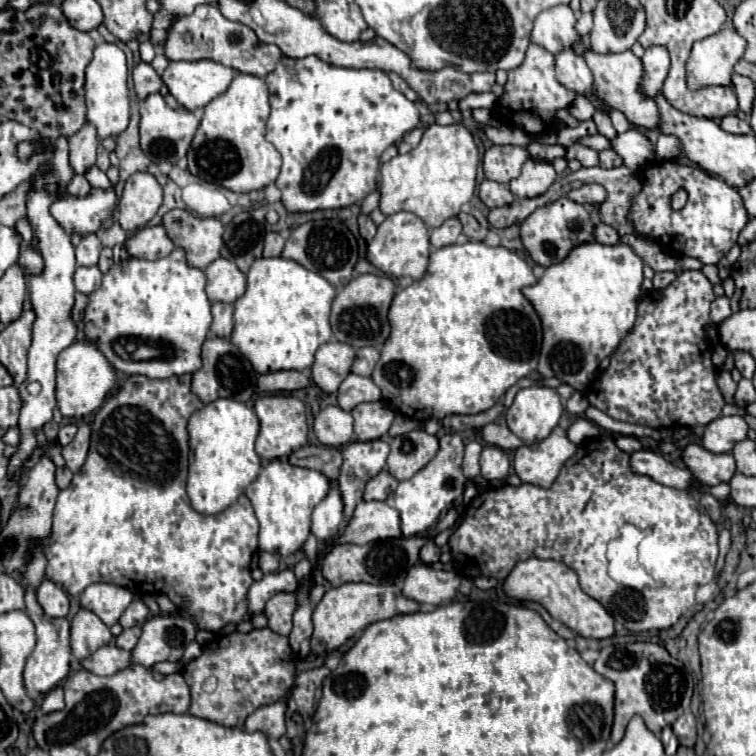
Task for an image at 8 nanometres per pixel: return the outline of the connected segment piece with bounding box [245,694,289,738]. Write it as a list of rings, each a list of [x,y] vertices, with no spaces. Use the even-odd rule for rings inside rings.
[[[285,694],[281,700],[267,704],[263,708],[257,708],[247,720],[245,730],[247,732],[263,732],[267,738],[281,738],[285,734],[285,708],[287,708],[289,694]]]

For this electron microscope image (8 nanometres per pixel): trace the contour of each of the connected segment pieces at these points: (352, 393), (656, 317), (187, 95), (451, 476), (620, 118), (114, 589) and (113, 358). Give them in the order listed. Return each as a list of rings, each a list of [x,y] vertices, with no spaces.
[[[349,374],[341,386],[339,386],[339,392],[337,392],[337,402],[339,402],[339,408],[343,410],[351,410],[355,408],[355,404],[361,404],[361,402],[375,402],[375,400],[381,400],[381,390],[373,384],[371,378],[365,378],[365,376],[357,376],[357,374]]]
[[[681,272],[675,282],[663,290],[651,290],[639,300],[637,320],[617,350],[611,354],[609,372],[605,370],[595,386],[585,392],[591,406],[603,410],[615,420],[643,426],[705,426],[721,416],[725,400],[715,384],[715,366],[711,364],[711,352],[703,338],[703,326],[709,318],[709,304],[715,298],[711,282],[703,272]]]
[[[197,60],[171,62],[161,78],[179,106],[185,110],[197,110],[221,96],[235,76],[235,68],[227,68],[213,60]]]
[[[445,434],[439,442],[441,442],[441,448],[437,456],[423,470],[419,470],[413,478],[399,482],[399,486],[385,500],[391,508],[399,512],[403,536],[425,534],[427,528],[431,528],[439,520],[439,516],[447,512],[463,496],[463,490],[467,484],[467,478],[461,470],[463,448],[465,448],[463,440],[457,434]]]
[[[611,109],[609,117],[617,133],[623,133],[629,129],[630,123],[622,112]]]
[[[91,584],[81,592],[81,606],[95,612],[107,626],[113,626],[125,608],[133,602],[133,594],[123,586]]]
[[[181,248],[159,260],[127,258],[113,264],[103,274],[101,286],[87,298],[85,338],[97,344],[115,370],[169,378],[201,368],[201,344],[211,326],[211,302],[205,294],[203,270],[191,268]]]

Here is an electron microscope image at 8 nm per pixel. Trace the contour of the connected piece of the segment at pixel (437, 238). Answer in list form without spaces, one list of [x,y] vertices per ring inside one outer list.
[[[457,218],[445,220],[441,226],[437,226],[429,232],[431,246],[433,248],[443,248],[443,246],[449,246],[449,244],[455,244],[459,234],[461,234],[461,222]]]

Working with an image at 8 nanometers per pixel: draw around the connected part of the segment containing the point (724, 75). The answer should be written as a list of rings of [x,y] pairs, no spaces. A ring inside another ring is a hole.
[[[721,28],[717,34],[695,42],[691,58],[687,62],[691,88],[699,88],[699,86],[729,86],[731,84],[733,66],[743,56],[743,50],[745,50],[745,40],[733,28]]]

